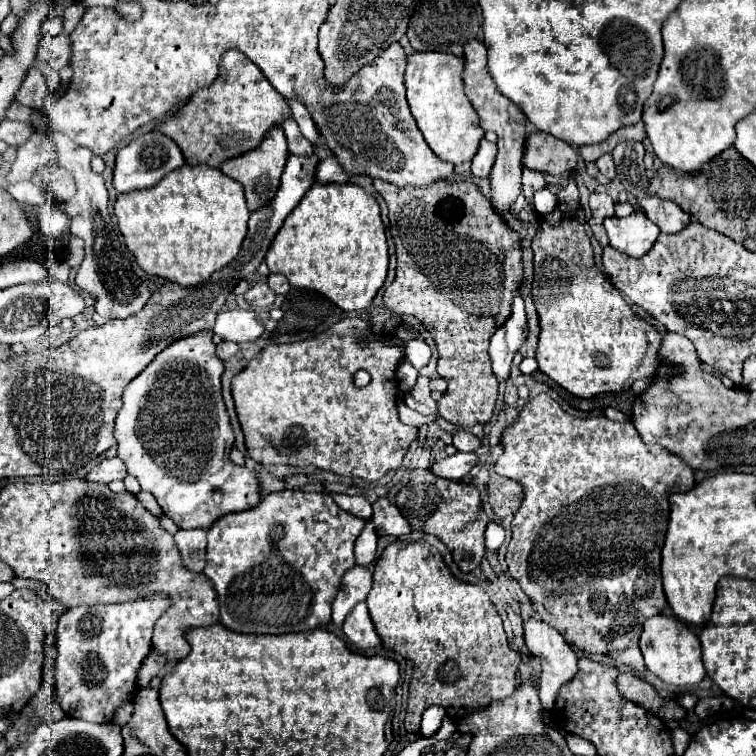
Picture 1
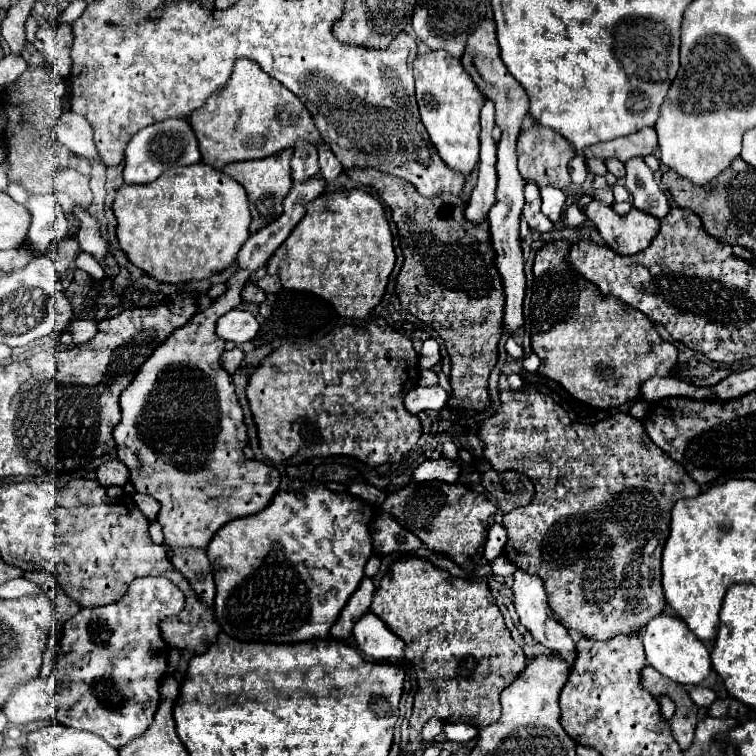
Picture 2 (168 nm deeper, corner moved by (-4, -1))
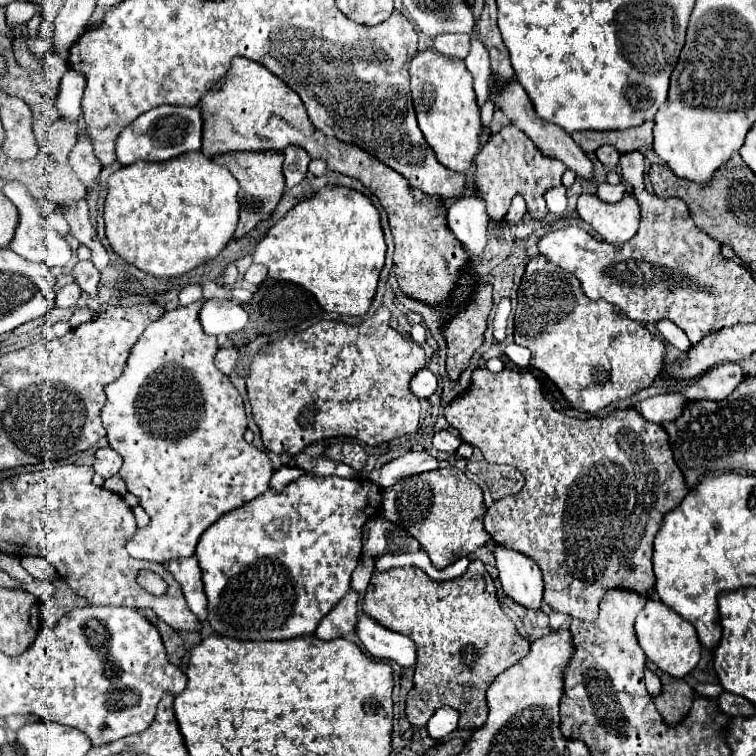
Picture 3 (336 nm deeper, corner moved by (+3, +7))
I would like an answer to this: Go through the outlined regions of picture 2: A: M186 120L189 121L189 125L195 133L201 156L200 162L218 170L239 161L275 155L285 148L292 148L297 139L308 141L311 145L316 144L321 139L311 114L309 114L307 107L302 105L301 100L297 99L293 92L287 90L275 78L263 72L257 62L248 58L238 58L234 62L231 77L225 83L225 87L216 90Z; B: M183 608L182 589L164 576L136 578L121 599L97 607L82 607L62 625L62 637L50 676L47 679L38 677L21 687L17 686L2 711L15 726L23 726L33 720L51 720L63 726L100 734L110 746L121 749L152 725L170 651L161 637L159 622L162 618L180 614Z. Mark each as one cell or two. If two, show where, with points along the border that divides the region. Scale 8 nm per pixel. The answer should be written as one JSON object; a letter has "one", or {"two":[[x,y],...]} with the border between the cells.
{"A":"one","B":"one"}

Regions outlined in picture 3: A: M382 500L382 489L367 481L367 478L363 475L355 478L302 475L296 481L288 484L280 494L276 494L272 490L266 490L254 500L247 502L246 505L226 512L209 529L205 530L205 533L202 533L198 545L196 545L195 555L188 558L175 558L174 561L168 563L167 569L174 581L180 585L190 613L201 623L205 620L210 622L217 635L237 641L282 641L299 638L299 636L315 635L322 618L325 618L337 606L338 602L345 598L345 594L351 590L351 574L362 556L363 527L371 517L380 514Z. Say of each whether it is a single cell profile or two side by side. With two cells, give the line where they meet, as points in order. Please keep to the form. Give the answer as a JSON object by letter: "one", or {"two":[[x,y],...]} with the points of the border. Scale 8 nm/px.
{"A":{"two":[[195,555],[206,598],[207,619]]}}

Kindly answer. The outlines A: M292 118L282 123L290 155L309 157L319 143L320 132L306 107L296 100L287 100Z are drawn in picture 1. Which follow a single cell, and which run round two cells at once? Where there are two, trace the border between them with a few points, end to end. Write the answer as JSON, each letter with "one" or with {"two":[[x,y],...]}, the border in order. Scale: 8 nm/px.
{"A":{"two":[[292,118],[300,132],[313,147]]}}

